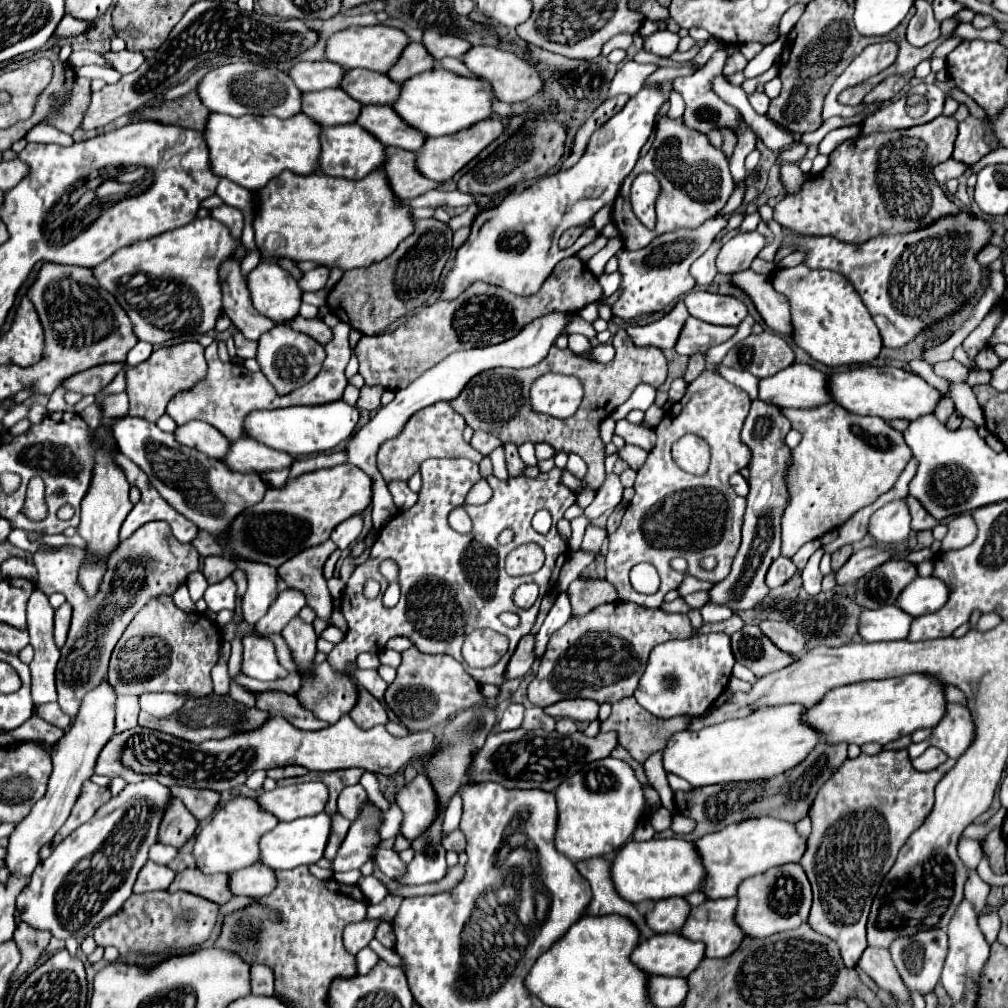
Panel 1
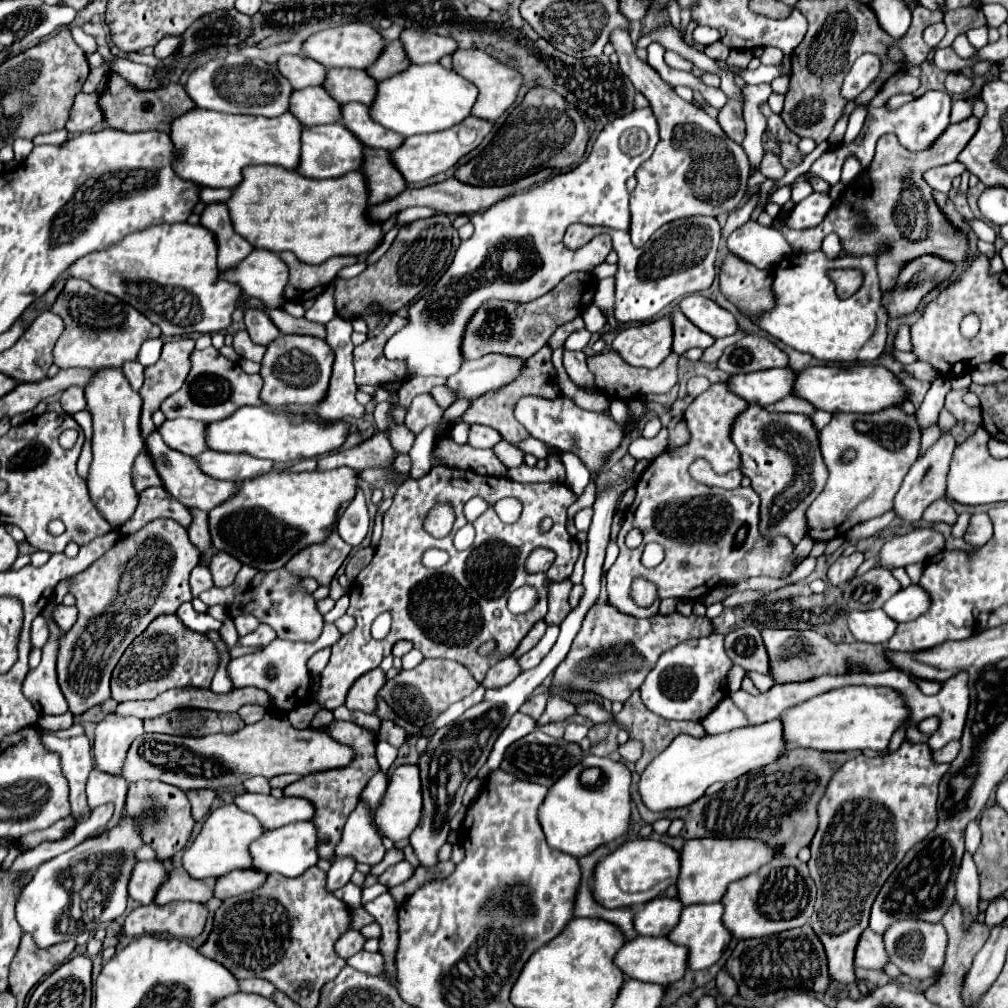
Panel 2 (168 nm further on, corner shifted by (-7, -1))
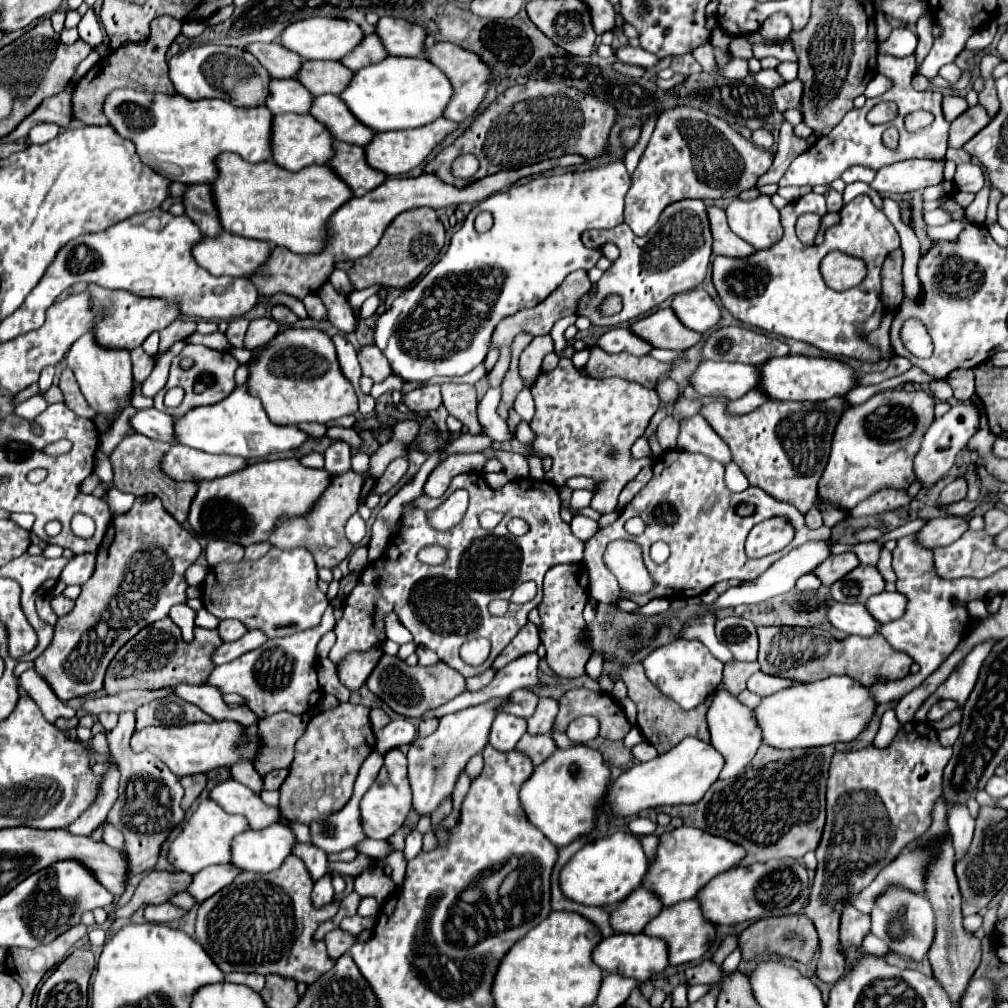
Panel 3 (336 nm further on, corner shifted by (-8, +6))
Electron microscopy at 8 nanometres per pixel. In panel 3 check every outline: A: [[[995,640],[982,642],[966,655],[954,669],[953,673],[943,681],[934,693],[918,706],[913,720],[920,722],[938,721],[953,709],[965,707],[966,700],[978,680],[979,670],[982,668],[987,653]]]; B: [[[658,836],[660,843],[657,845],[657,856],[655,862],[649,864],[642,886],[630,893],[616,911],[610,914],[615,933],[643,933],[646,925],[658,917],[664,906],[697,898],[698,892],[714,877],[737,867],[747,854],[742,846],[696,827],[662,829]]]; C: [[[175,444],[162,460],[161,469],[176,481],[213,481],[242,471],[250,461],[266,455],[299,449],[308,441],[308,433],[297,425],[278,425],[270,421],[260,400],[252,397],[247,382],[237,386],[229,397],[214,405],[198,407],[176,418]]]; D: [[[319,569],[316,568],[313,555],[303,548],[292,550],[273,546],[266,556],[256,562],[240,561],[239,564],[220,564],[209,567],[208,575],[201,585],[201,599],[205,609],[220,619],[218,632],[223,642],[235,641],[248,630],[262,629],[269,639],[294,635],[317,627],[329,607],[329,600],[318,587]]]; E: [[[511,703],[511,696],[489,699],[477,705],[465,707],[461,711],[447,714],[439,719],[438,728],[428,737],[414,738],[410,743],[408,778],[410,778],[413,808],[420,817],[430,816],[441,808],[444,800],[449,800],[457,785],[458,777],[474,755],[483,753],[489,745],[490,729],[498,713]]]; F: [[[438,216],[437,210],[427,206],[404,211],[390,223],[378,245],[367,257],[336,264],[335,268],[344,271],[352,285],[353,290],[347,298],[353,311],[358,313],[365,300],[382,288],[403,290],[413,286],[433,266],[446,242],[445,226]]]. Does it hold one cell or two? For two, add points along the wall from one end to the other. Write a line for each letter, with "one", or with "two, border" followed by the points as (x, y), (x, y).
A: two, border (957, 707), (949, 698), (938, 700), (928, 709), (927, 721)
B: two, border (642, 886), (654, 892), (665, 905)
C: two, border (175, 444), (186, 444), (210, 453), (242, 456), (249, 461)
D: two, border (220, 620), (224, 618), (237, 618), (248, 629)
E: one
F: two, border (382, 287), (379, 284), (372, 284), (359, 290), (353, 289)

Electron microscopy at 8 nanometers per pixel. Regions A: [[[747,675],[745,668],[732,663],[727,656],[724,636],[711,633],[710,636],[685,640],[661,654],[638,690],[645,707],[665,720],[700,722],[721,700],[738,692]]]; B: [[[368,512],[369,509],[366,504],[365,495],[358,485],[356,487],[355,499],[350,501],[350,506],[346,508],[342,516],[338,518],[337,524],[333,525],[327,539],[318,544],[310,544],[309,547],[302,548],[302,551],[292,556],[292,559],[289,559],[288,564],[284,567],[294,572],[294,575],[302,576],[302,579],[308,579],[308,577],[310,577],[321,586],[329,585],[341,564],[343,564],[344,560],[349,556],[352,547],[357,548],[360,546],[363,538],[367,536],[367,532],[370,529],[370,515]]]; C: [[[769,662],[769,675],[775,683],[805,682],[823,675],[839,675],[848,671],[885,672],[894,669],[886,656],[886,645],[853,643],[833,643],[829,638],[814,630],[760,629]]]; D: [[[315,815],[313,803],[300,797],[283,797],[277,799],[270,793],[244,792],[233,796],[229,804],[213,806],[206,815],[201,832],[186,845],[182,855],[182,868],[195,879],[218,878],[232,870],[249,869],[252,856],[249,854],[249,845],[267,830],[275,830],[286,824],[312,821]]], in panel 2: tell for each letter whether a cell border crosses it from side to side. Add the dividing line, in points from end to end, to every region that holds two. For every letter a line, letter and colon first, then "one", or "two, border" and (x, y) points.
A: two, border (732, 663), (727, 672), (728, 694)
B: two, border (337, 524), (337, 531), (340, 536), (352, 546)
C: one
D: two, border (232, 799), (239, 808), (251, 814), (266, 830)

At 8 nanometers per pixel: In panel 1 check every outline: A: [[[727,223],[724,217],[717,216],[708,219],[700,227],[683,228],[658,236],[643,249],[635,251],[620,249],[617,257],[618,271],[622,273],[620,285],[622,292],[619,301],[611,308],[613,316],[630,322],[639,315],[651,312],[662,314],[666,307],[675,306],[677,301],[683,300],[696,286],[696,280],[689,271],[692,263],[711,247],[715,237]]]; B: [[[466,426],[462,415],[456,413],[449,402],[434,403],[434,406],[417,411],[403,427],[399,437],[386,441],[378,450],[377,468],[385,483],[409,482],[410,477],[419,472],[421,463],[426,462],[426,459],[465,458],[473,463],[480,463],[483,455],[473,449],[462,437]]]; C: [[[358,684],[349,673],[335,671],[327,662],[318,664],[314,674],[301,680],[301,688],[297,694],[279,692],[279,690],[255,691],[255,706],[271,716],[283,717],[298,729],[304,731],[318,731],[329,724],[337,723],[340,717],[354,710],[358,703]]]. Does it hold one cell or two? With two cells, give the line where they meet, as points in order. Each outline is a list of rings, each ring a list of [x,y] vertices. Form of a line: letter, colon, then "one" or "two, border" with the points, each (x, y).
A: one
B: one
C: two, border (297, 694), (297, 699), (302, 705), (316, 717), (329, 723)

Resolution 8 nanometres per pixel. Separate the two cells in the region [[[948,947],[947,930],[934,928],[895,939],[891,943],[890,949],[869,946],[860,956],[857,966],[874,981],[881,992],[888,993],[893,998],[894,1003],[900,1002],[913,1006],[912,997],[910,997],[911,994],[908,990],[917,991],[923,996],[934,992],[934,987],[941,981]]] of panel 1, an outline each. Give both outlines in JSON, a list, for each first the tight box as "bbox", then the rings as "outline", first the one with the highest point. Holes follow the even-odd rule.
[{"bbox":[890,928,948,995],"outline":[[[934,928],[928,931],[920,931],[911,936],[902,936],[891,943],[890,953],[894,966],[902,978],[906,988],[917,991],[920,995],[928,995],[934,992],[934,987],[941,981],[943,963],[946,961],[948,951],[947,930]]]},{"bbox":[857,946,913,1006],"outline":[[[869,946],[860,956],[857,966],[874,981],[881,992],[888,993],[894,1003],[913,1006],[910,991],[902,982],[889,949]]]}]

